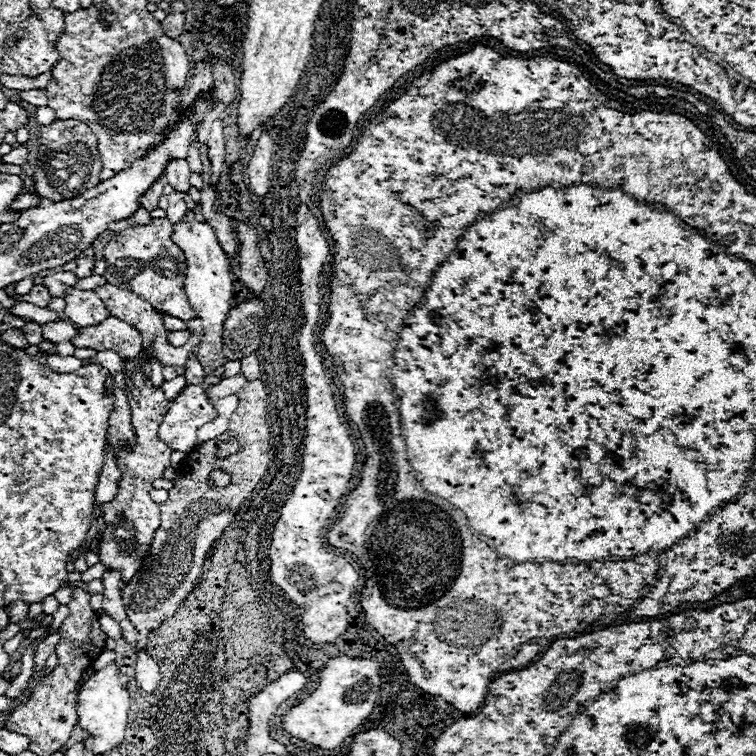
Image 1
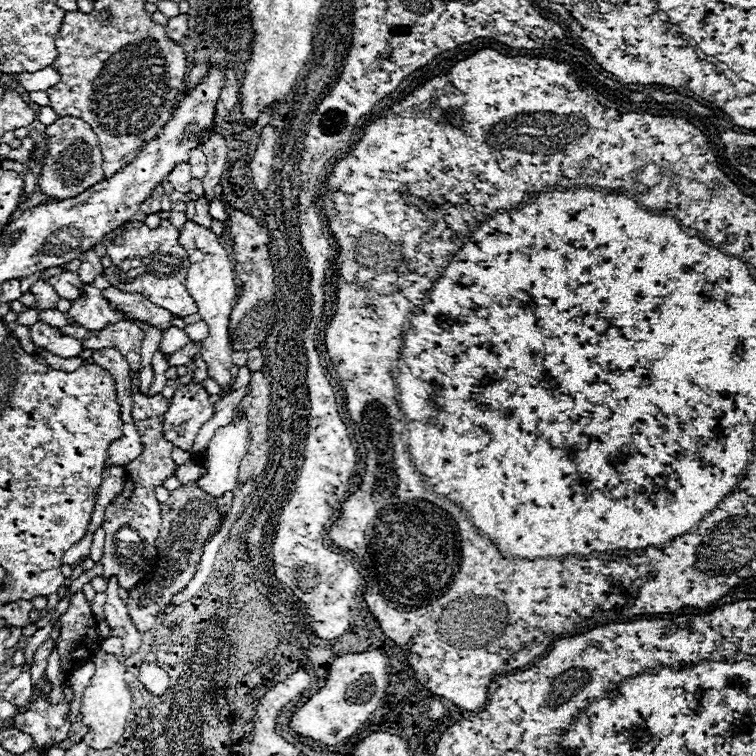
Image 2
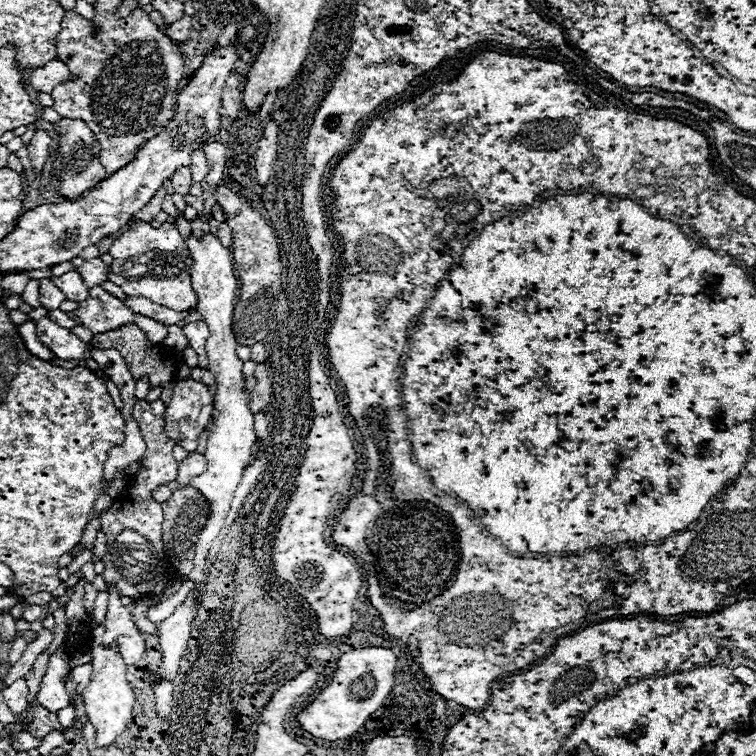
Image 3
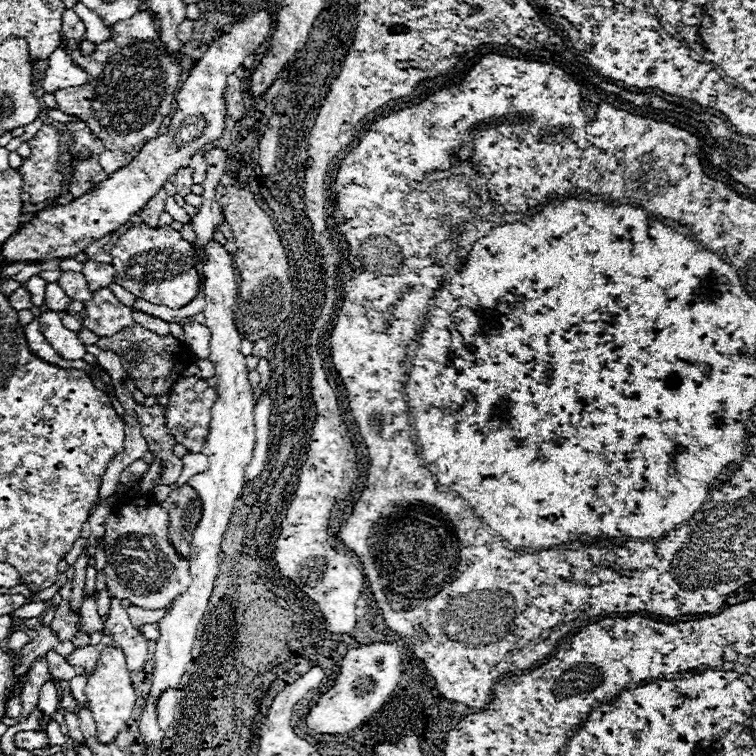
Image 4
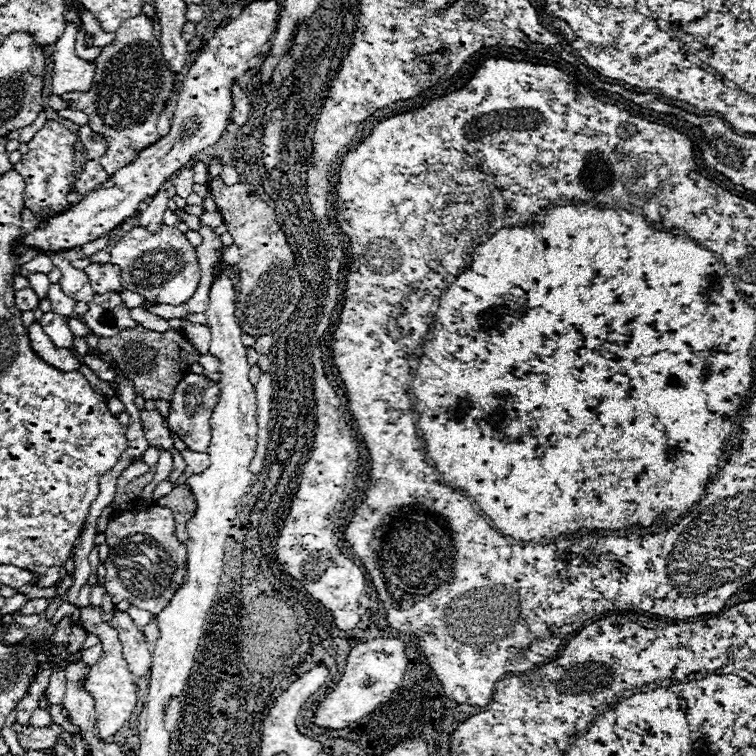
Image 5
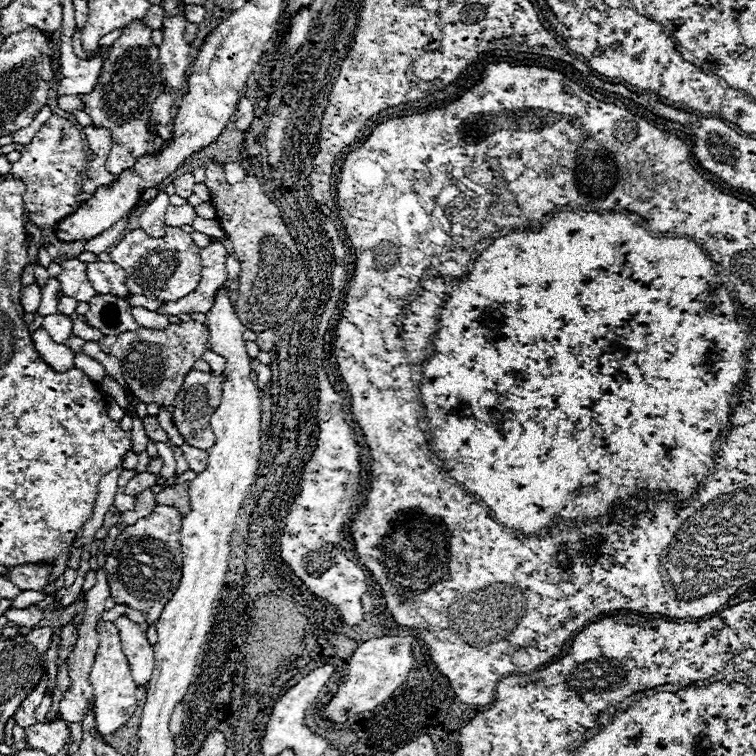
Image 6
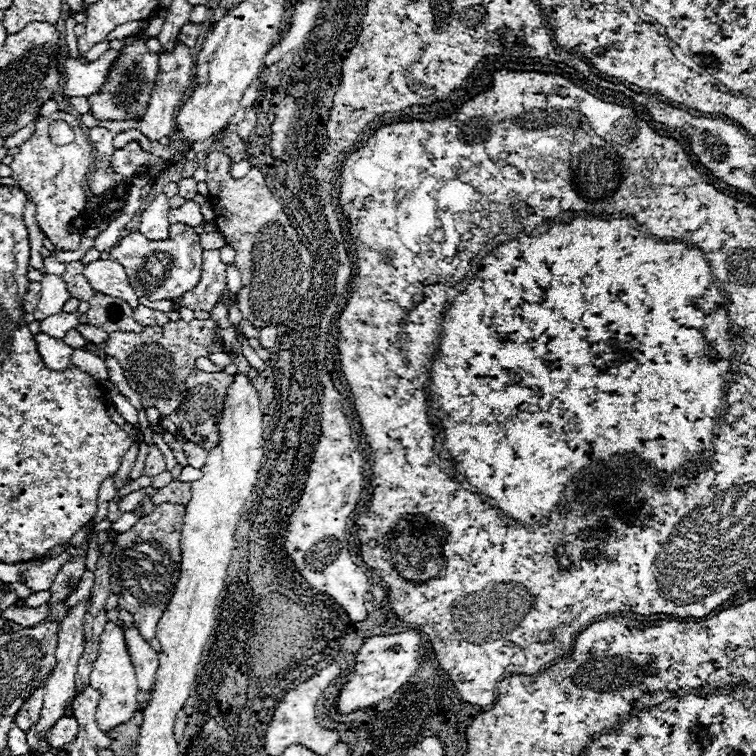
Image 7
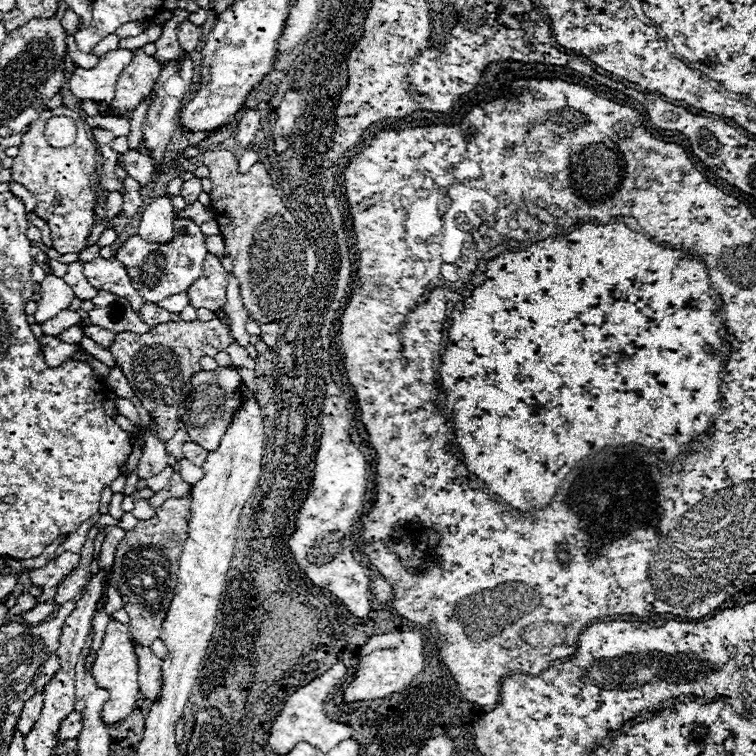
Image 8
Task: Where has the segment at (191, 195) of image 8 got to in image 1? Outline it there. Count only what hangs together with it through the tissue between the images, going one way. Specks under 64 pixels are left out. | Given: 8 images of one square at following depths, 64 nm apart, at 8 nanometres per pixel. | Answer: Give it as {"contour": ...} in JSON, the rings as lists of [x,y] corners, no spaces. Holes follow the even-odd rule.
{"contour":[[[172,160],[164,170],[164,180],[178,192],[190,190],[190,166],[186,160]]]}

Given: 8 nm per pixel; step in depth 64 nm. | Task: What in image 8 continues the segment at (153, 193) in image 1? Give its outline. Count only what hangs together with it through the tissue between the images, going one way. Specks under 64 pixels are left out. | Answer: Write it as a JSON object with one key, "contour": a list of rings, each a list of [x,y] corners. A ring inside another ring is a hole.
{"contour":[[[160,196],[142,212],[138,236],[142,236],[146,242],[166,244],[174,238],[174,220],[176,212],[172,208],[170,198]]]}

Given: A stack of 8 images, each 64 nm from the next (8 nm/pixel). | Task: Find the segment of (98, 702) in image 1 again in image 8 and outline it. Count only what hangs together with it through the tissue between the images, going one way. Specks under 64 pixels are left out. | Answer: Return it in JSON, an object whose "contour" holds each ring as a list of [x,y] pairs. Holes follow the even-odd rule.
{"contour":[[[110,620],[108,628],[106,628],[106,636],[102,640],[102,646],[98,648],[92,672],[96,676],[96,682],[110,692],[110,700],[102,708],[102,720],[106,724],[114,724],[114,722],[126,718],[132,712],[132,708],[138,700],[138,692],[140,692],[140,688],[138,688],[138,658],[134,652],[134,640],[130,636],[130,628],[126,624],[118,622],[118,620]]]}

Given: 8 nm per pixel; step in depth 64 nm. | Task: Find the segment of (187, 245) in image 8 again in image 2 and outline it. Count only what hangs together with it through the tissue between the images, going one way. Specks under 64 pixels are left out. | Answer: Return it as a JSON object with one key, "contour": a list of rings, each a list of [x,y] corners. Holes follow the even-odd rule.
{"contour":[[[162,220],[158,228],[148,228],[144,222],[132,222],[124,234],[108,244],[106,254],[112,258],[112,266],[104,270],[106,280],[114,288],[122,288],[122,292],[138,292],[146,296],[176,316],[194,314],[196,304],[186,290],[186,272],[190,268],[190,260],[178,242],[178,236],[180,232],[170,224],[170,220]]]}

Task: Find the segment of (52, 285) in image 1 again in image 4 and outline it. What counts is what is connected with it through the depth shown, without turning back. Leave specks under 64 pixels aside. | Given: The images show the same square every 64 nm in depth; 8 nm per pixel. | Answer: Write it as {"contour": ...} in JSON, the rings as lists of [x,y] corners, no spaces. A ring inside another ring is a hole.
{"contour":[[[66,270],[66,272],[62,272],[58,284],[60,284],[62,290],[66,292],[66,296],[70,296],[72,300],[86,302],[86,300],[90,300],[90,296],[92,296],[92,290],[88,288],[88,282],[86,282],[86,278],[82,276],[82,272]]]}

